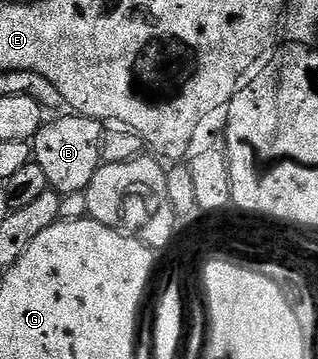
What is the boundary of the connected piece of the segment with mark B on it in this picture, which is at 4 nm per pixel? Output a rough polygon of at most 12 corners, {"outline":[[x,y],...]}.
{"outline":[[66,113],[46,121],[31,158],[64,196],[103,165],[106,127]]}

